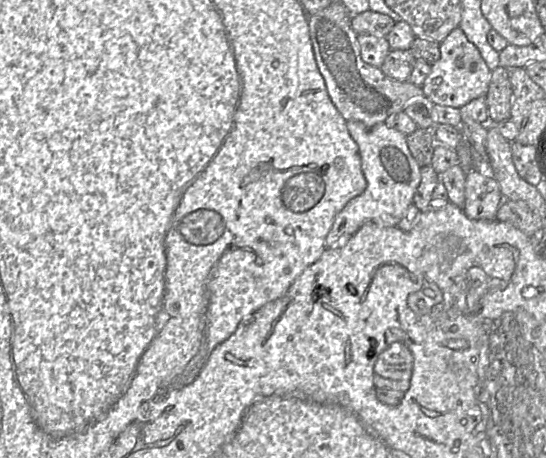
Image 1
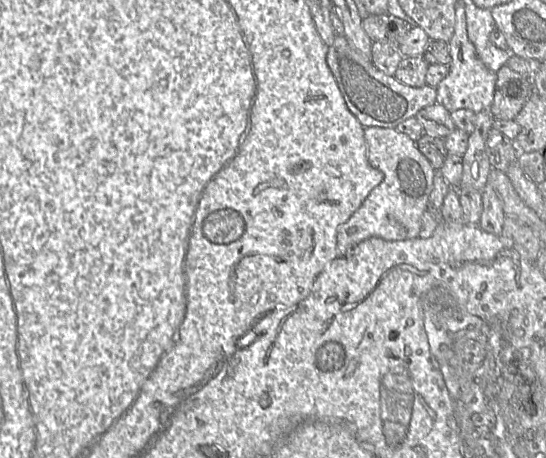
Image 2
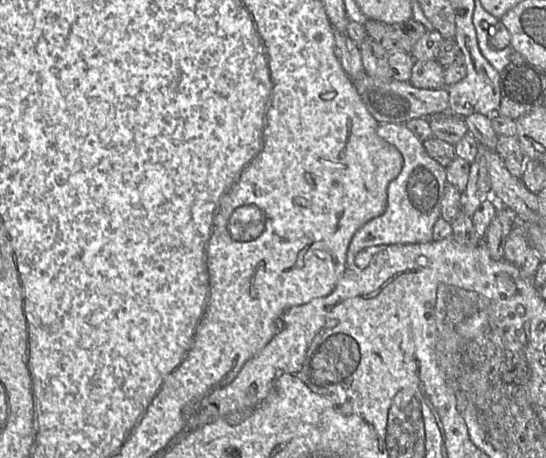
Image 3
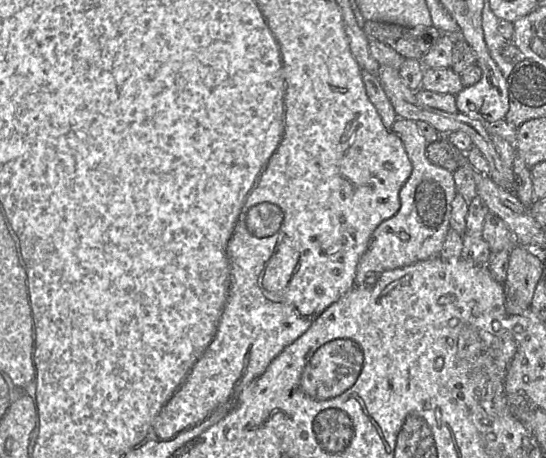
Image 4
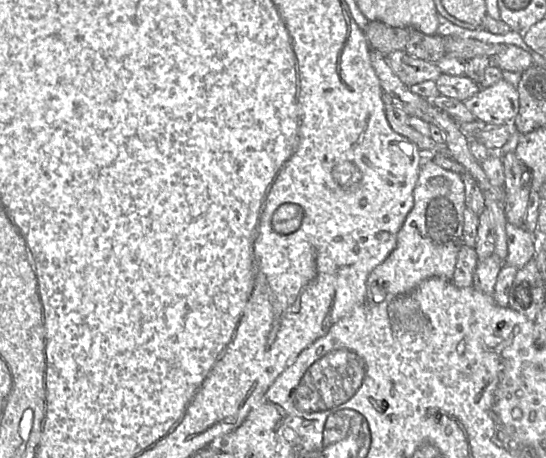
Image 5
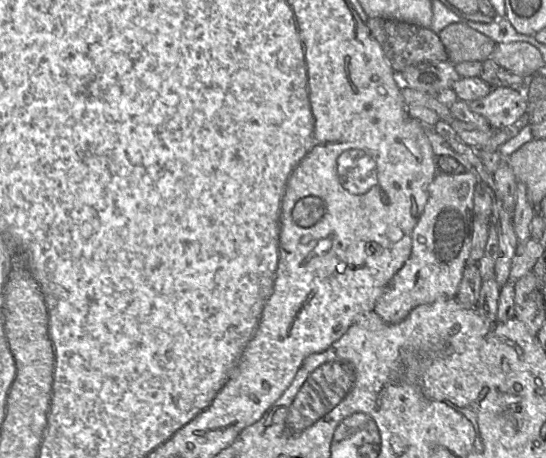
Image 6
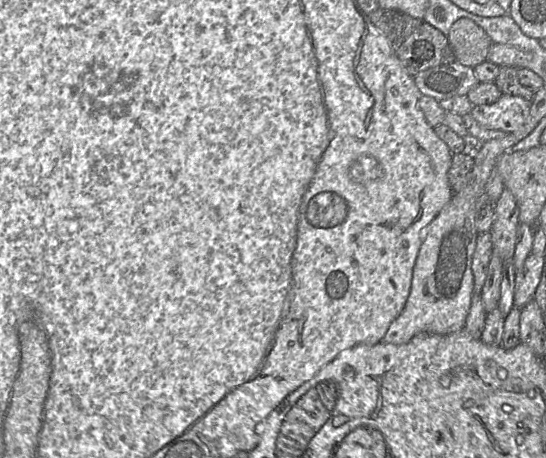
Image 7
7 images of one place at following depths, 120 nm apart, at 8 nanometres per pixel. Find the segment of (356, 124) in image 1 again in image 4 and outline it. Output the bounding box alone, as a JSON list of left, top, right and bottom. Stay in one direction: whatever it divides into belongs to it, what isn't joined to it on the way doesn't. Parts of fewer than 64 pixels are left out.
[355,118,457,287]

